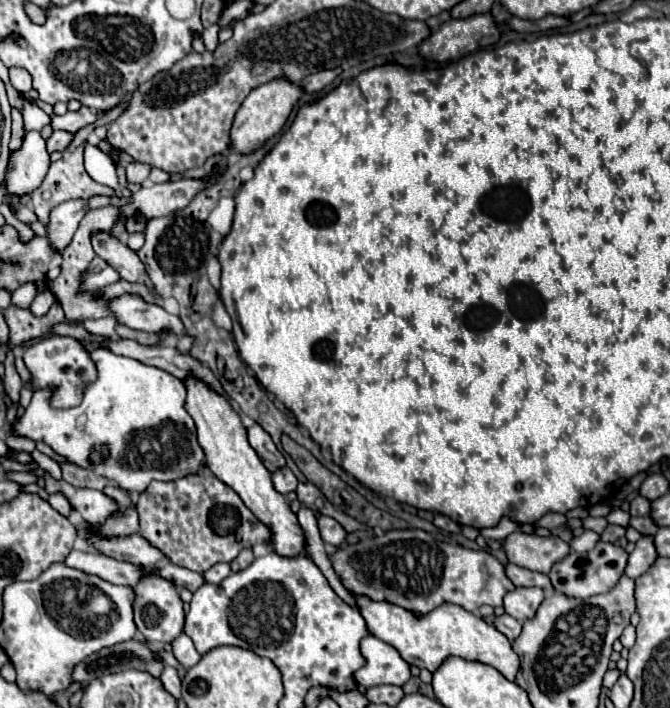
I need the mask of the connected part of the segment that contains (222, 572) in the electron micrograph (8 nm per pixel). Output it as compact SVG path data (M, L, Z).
M217 563L217 565L213 565L209 571L205 571L203 577L205 577L207 583L221 583L229 573L231 573L229 563Z

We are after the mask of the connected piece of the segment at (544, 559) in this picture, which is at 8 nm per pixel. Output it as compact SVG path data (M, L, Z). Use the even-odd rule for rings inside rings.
M515 531L507 539L503 539L503 549L507 553L509 563L539 573L549 573L553 563L561 561L571 551L569 543L559 539L557 535L539 537L521 531Z

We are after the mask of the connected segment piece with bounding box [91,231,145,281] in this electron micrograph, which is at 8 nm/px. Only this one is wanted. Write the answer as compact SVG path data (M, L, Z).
M97 231L93 233L93 249L95 253L105 259L123 279L127 281L137 281L139 273L145 269L141 259L133 249L127 247L127 243L119 237L115 237L109 231Z

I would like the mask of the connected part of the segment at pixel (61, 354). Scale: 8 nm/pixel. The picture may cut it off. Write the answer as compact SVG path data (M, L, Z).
M55 335L51 339L45 339L45 341L29 347L23 353L23 361L33 375L33 389L41 389L41 387L49 387L49 385L57 387L53 401L51 401L53 407L73 407L73 405L77 405L81 401L79 385L83 381L95 379L95 363L91 361L89 353L81 347L81 343L73 337Z

